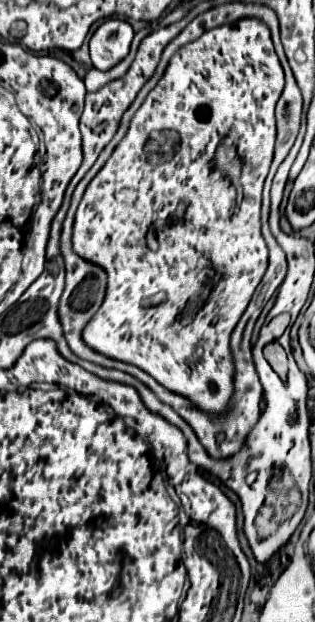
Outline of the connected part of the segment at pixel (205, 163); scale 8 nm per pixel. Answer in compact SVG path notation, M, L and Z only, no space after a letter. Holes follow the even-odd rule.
M243 19L243 21L233 23L233 25L215 27L215 29L207 31L207 33L203 33L199 39L195 39L195 41L183 45L183 47L171 57L169 67L165 69L163 79L161 79L161 81L157 83L157 87L147 95L145 103L143 103L143 105L139 107L139 111L135 113L127 135L125 135L123 141L117 145L117 149L113 151L111 159L105 163L105 167L99 171L99 175L95 175L95 179L89 183L89 187L87 187L87 191L85 191L81 203L79 203L77 215L75 215L75 225L73 225L73 247L75 247L75 251L77 251L81 257L85 257L85 259L95 261L97 265L103 265L103 269L105 269L108 277L107 291L101 309L97 311L97 315L91 319L91 323L89 323L89 325L85 327L85 331L83 331L85 343L87 343L89 347L93 347L95 351L103 353L103 355L109 355L109 357L113 357L113 359L121 359L121 361L125 361L125 363L137 365L139 369L145 369L145 371L147 371L151 377L155 377L161 385L165 385L167 389L171 389L171 391L175 391L175 393L185 395L187 399L191 399L191 401L193 401L199 409L203 409L203 411L221 411L221 409L227 405L227 401L229 401L229 397L231 397L231 393L233 393L233 359L231 359L231 351L229 351L229 335L231 335L233 327L237 325L239 317L243 315L243 311L245 311L245 307L247 307L247 303L249 303L249 299L251 299L255 287L259 285L259 281L261 281L265 269L267 269L267 245L265 245L265 241L263 241L263 237L261 237L259 209L261 209L261 189L263 189L263 181L265 181L265 177L267 177L267 171L269 171L269 165L271 165L271 159L273 159L273 145L275 145L275 113L273 113L273 111L275 111L275 103L277 103L277 99L279 99L279 95L281 95L281 91L283 91L283 83L285 83L285 81L283 81L283 69L281 69L281 63L279 63L279 59L277 59L277 55L275 55L275 51L273 51L271 33L269 33L267 25L261 23L261 21ZM163 129L167 129L167 133L159 133L159 149L147 149L145 145L147 145L147 141L151 139L151 133L153 133L153 131L163 131ZM219 143L229 145L229 147L235 147L235 149L237 149L237 155L239 155L241 161L243 161L243 171L241 171L241 177L239 177L241 187L243 187L243 203L241 203L240 206L236 206L235 203L236 189L232 185L229 185L229 181L227 181L219 171L211 171L211 169L209 169L209 161L211 161L211 157L213 157L213 153L215 153L215 149L217 149ZM181 199L185 199L185 203L187 203L185 221L183 221L183 223L173 223L173 227L169 226L162 230L156 230L159 248L156 251L151 251L151 249L147 247L147 231L151 229L151 225L153 225L155 219L167 219L167 217L175 211L175 207L179 205ZM168 281L169 291L167 292L167 300L164 304L150 307L141 306L141 302L144 298L166 290ZM219 293L224 293L225 301L223 301L224 299L219 299ZM134 301L139 304L142 311L136 310L136 304L131 304ZM167 351L187 353L189 357L192 355L192 361L196 362L200 358L201 361L199 361L199 363L193 363L193 367L191 367L187 357L167 357Z

